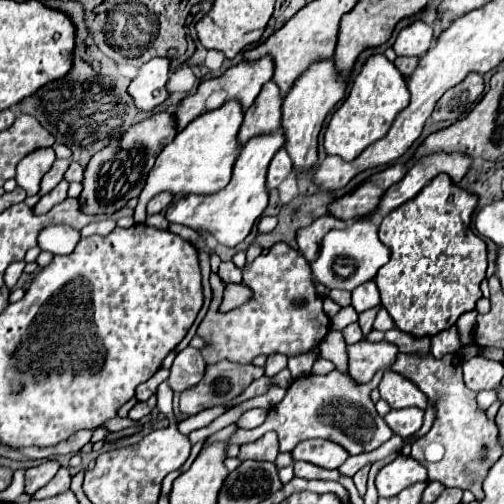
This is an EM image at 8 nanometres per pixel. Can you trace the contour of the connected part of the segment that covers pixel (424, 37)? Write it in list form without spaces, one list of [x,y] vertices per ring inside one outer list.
[[[415,21],[411,27],[403,29],[393,45],[397,57],[421,57],[433,41],[433,29],[423,23]]]

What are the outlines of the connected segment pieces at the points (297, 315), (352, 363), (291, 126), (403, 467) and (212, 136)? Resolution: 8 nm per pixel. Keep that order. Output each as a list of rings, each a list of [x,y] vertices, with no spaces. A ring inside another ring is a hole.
[[[277,243],[267,255],[259,255],[253,261],[253,267],[247,263],[241,271],[241,283],[251,289],[251,299],[225,315],[213,311],[211,305],[197,329],[197,335],[209,343],[209,347],[201,349],[205,363],[217,363],[223,359],[251,363],[257,355],[271,353],[291,357],[317,347],[329,333],[329,317],[323,311],[323,297],[317,295],[311,283],[309,263],[299,251],[285,243]]]
[[[359,341],[347,347],[349,369],[347,375],[355,383],[367,383],[377,369],[389,369],[397,357],[397,347],[387,341]]]
[[[329,57],[329,59],[313,61],[307,67],[307,71],[303,71],[299,75],[299,79],[293,83],[291,91],[285,95],[281,127],[283,127],[285,137],[287,137],[285,149],[287,149],[287,153],[293,159],[295,173],[307,171],[307,169],[311,169],[315,165],[315,161],[317,161],[317,137],[319,137],[319,131],[321,131],[323,121],[329,115],[329,111],[343,99],[345,89],[347,89],[345,77],[335,69],[333,57]]]
[[[399,455],[377,473],[375,485],[379,497],[393,497],[417,481],[427,481],[427,469],[419,461]]]
[[[237,99],[227,101],[219,109],[207,111],[201,117],[193,119],[177,137],[165,145],[165,149],[159,153],[153,169],[149,171],[147,183],[139,195],[139,205],[135,207],[135,221],[145,221],[145,207],[147,201],[163,191],[175,193],[197,193],[197,195],[209,195],[223,189],[231,179],[231,169],[239,157],[241,145],[237,141],[239,127],[243,123],[243,109]]]

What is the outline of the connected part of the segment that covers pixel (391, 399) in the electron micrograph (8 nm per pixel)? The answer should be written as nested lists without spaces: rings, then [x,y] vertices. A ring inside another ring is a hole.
[[[385,371],[383,381],[379,383],[379,393],[381,399],[389,403],[391,409],[405,409],[405,407],[417,407],[417,409],[427,409],[427,399],[425,395],[403,375]]]

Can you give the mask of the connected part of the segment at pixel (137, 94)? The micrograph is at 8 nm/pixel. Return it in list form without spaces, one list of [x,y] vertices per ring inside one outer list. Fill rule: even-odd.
[[[155,57],[139,67],[137,77],[129,83],[127,93],[133,97],[133,103],[139,111],[151,111],[161,105],[169,91],[165,87],[169,79],[169,59]]]

